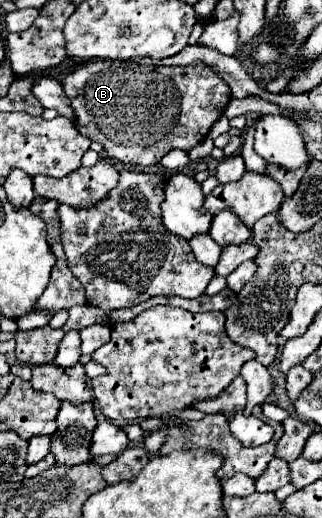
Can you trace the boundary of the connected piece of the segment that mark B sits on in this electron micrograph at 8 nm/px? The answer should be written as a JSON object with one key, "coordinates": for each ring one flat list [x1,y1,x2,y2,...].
{"coordinates":[[89,60,67,70,63,88,71,100,77,130,89,140,101,142,109,158,137,166,155,166,169,150,175,148,185,152,195,148,207,138,207,132,231,100,227,82,205,62,193,62,189,66,149,66,131,60]]}

